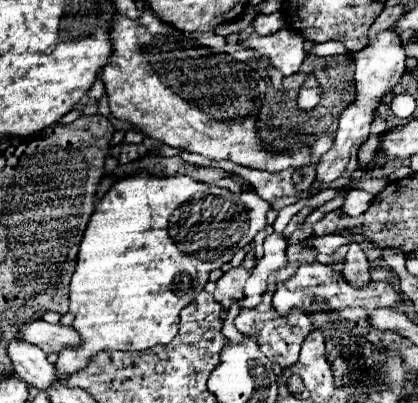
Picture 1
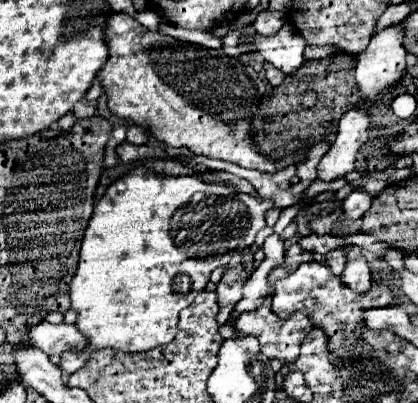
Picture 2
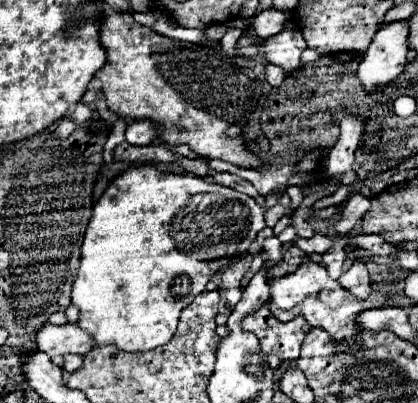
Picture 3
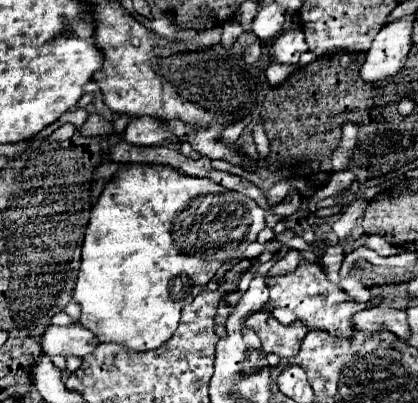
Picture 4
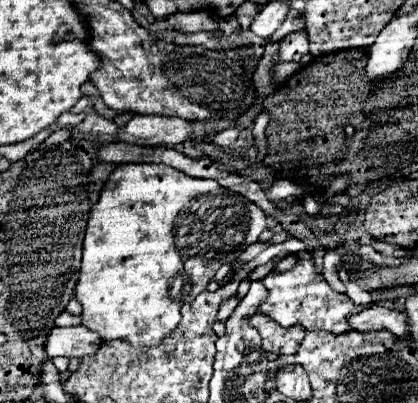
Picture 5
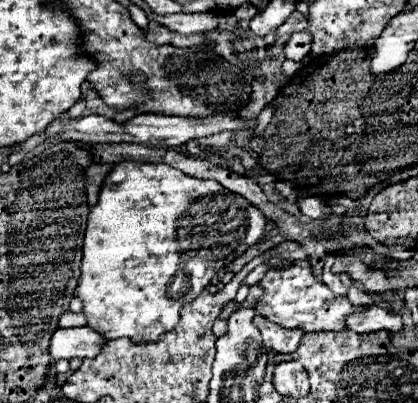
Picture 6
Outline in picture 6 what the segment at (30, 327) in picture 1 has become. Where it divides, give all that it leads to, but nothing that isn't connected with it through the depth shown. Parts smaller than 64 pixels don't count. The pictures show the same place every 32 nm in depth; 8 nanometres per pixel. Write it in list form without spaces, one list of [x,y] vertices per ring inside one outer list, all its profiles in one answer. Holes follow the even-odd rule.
[[[88,326],[58,328],[50,338],[52,358],[92,358],[104,346],[104,338]]]

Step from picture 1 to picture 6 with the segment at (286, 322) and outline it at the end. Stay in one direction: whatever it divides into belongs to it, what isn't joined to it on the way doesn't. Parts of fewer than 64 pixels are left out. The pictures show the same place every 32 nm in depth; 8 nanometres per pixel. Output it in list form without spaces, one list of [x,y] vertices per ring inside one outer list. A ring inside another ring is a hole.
[[[254,316],[254,326],[262,332],[262,338],[264,338],[264,348],[268,352],[276,352],[276,354],[292,354],[296,352],[304,332],[300,328],[282,328],[274,322],[270,322],[268,318],[264,316]]]

